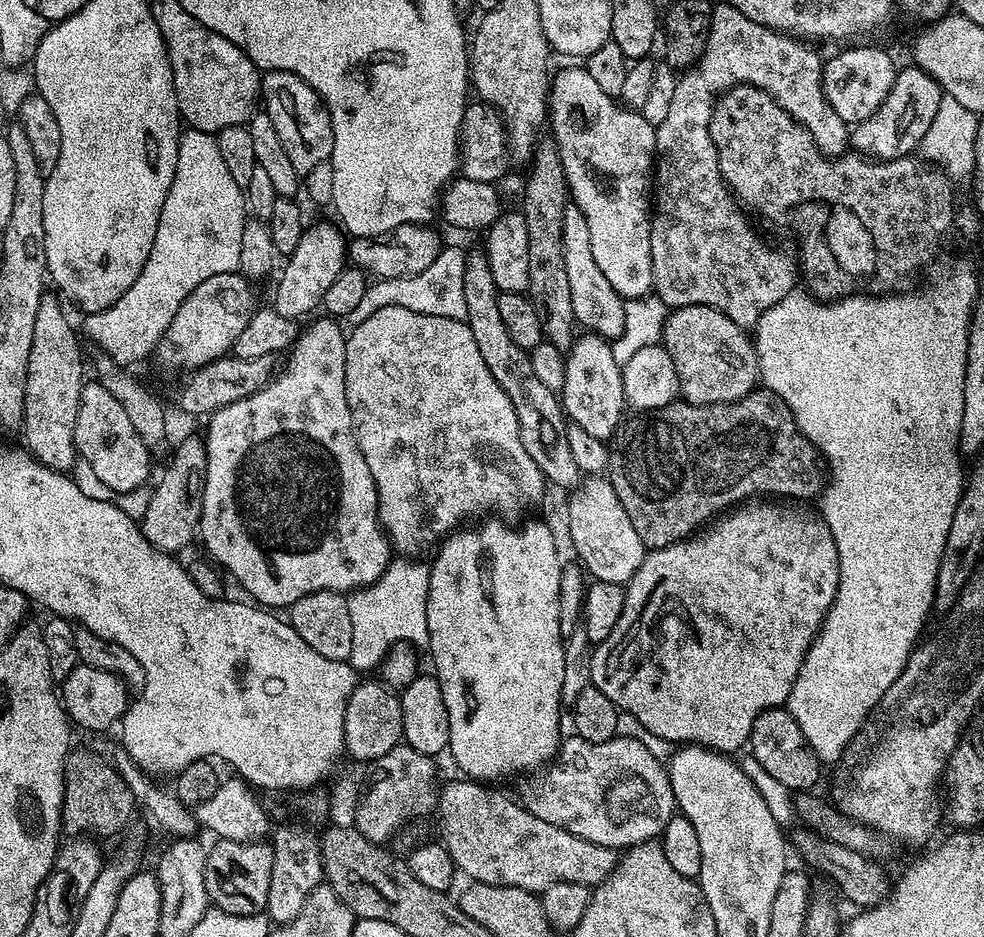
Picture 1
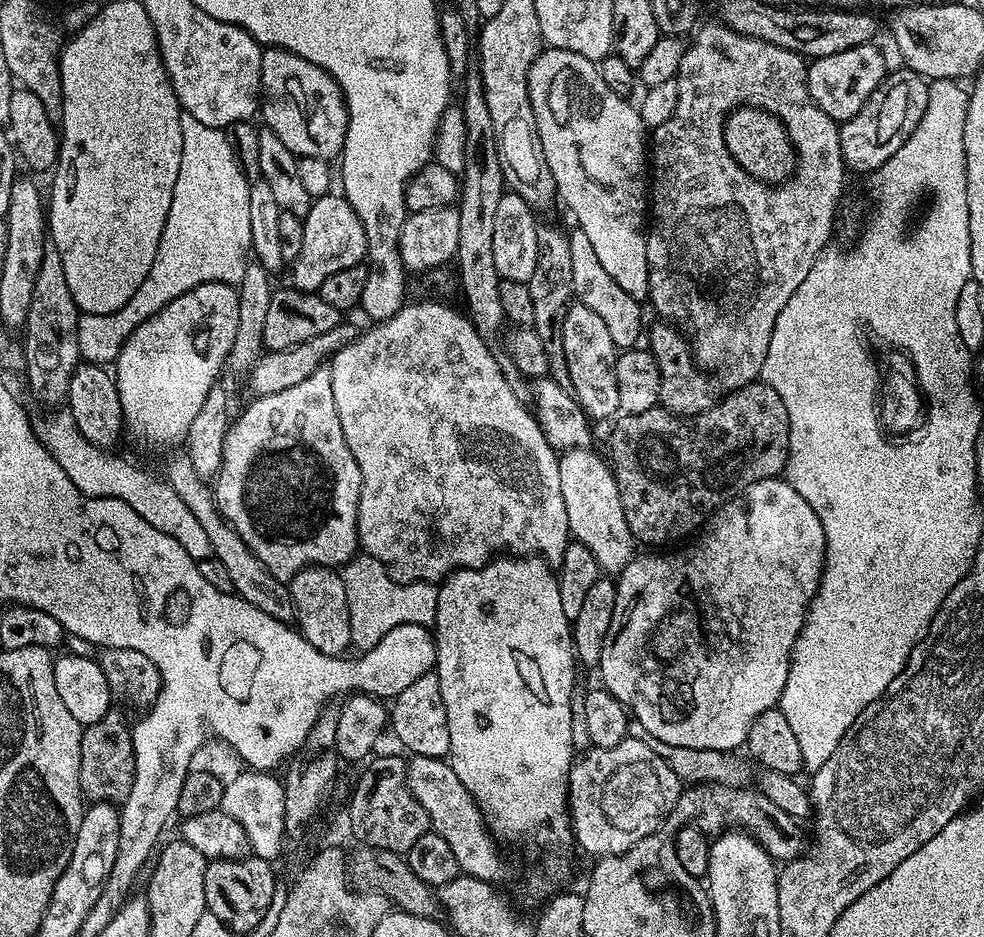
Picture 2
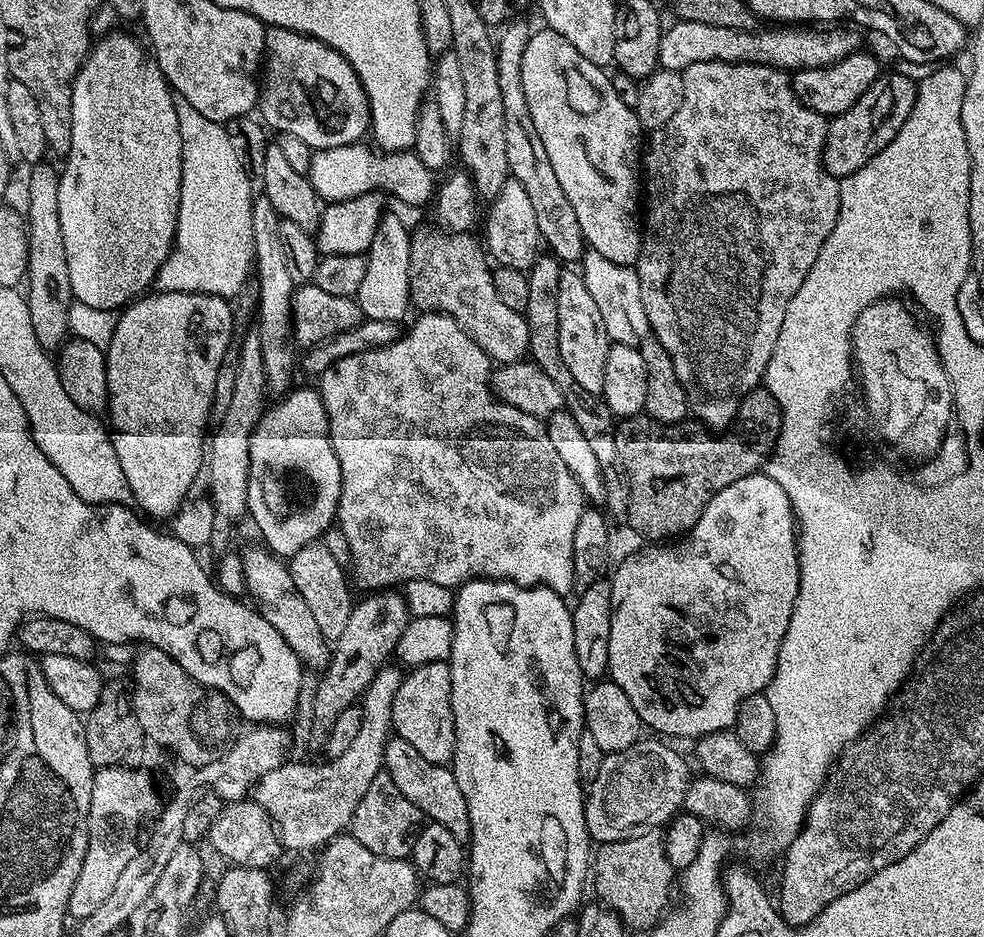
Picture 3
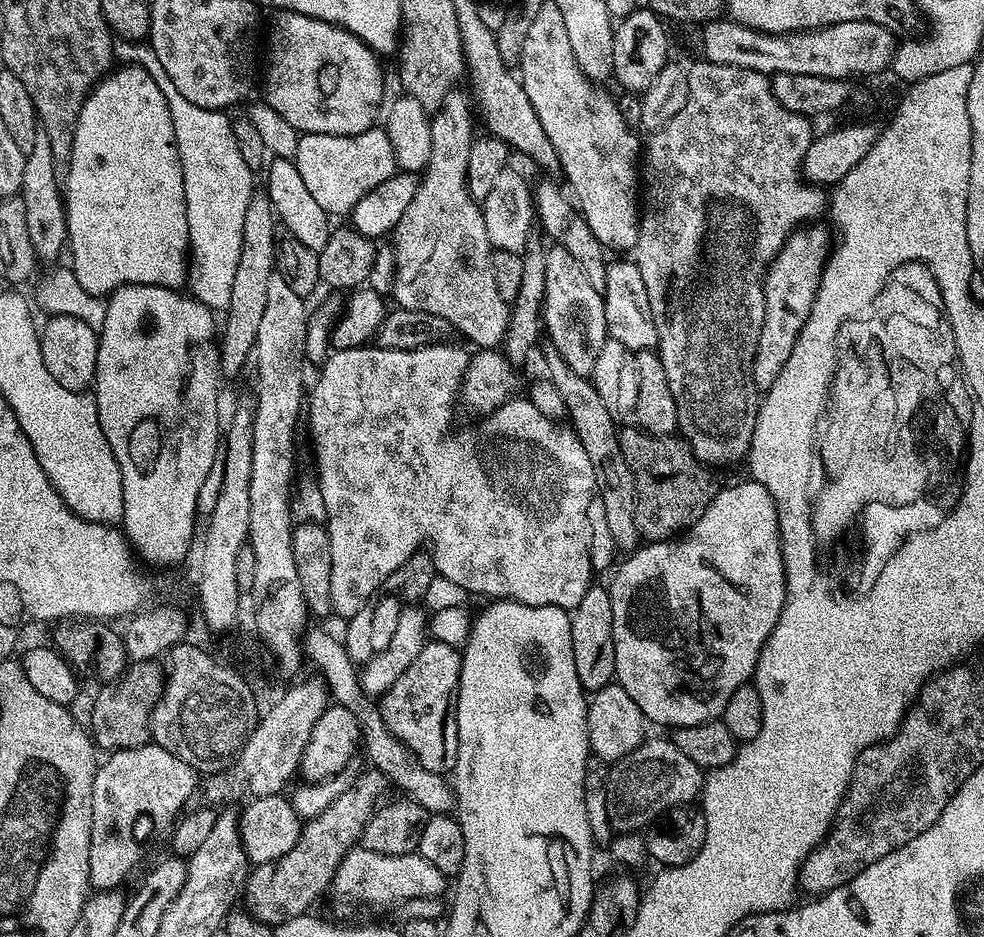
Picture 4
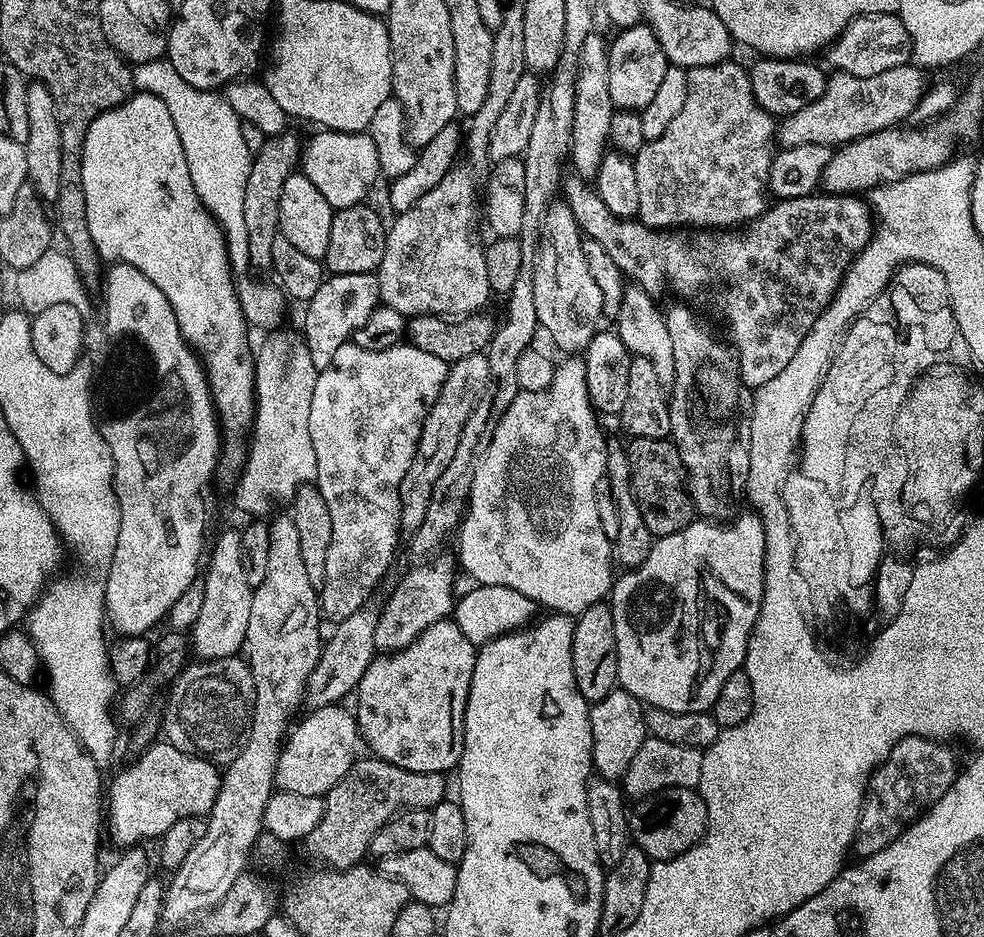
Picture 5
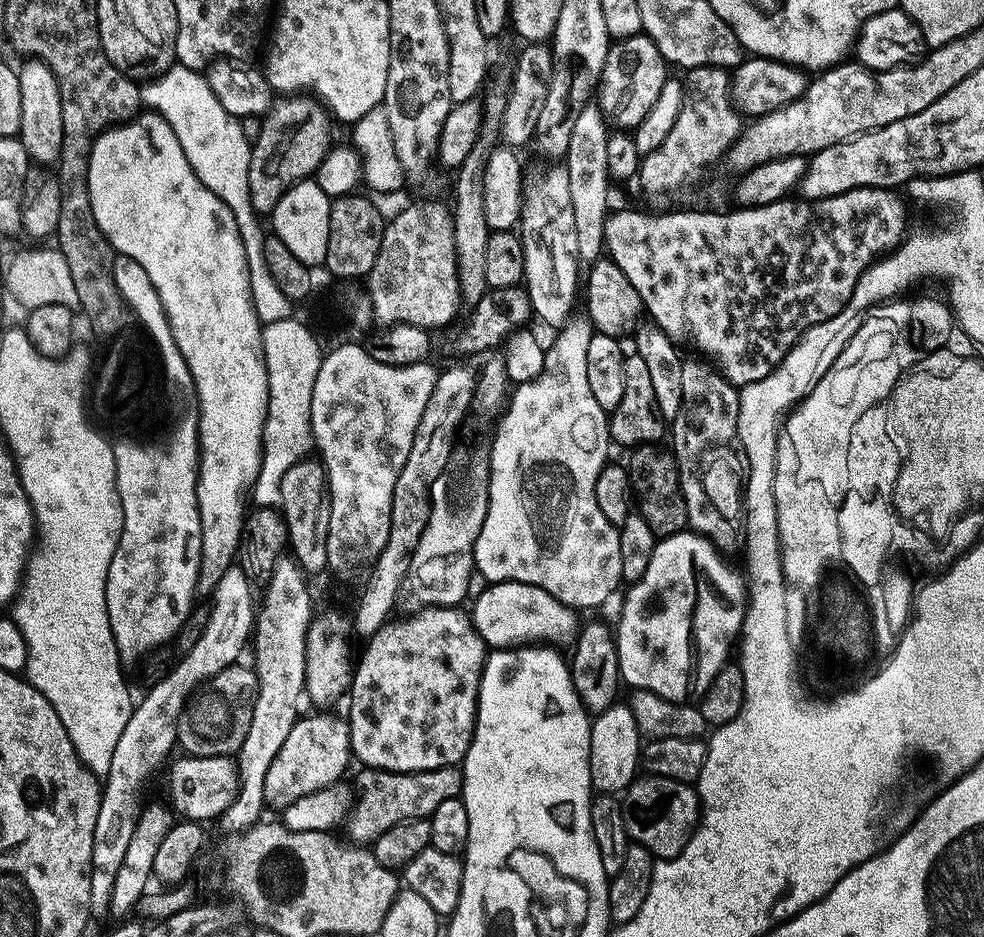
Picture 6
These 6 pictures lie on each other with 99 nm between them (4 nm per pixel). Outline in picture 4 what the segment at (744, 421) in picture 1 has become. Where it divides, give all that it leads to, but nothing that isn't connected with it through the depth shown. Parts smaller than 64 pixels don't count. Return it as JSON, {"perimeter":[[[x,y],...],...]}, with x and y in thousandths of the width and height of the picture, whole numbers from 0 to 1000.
{"perimeter":[[[649,455],[641,456],[631,456],[629,463],[636,497],[640,497],[640,506],[644,506],[644,519],[646,520],[644,557],[655,577],[666,578],[690,573],[707,560],[709,553],[717,549],[717,540],[722,540],[722,536],[728,530],[730,515],[728,517],[727,510],[724,509],[725,501],[714,495],[703,483],[703,477],[690,464],[666,465]]]}

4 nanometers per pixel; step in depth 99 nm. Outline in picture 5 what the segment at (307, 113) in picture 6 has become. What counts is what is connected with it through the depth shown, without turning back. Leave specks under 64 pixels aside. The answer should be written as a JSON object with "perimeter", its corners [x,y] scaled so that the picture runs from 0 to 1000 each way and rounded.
{"perimeter":[[[290,139],[283,145],[271,146],[268,155],[259,159],[254,177],[254,190],[250,190],[250,208],[246,216],[248,236],[250,237],[250,251],[254,257],[253,283],[257,287],[275,287],[275,266],[278,263],[278,254],[285,251],[285,212],[287,211],[287,199],[291,190],[302,182],[307,171],[307,149]]]}

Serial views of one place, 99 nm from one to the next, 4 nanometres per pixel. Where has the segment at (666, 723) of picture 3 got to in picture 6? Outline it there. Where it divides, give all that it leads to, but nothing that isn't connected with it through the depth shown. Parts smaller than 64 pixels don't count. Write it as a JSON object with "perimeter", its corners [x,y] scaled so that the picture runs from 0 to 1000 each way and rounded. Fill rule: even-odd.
{"perimeter":[[[702,566],[668,575],[661,604],[657,604],[657,613],[652,613],[649,621],[637,629],[634,646],[630,649],[630,667],[625,667],[624,670],[624,682],[630,708],[630,724],[637,733],[639,730],[639,735],[652,734],[678,747],[695,749],[702,744],[699,743],[702,739],[714,741],[722,732],[726,719],[730,719],[734,710],[741,708],[740,691],[749,686],[752,669],[756,666],[758,619],[751,609],[748,612],[744,606],[738,607],[735,632],[728,624],[727,617],[710,606],[711,593],[708,589],[716,583],[714,573]],[[713,642],[720,642],[726,653],[717,655],[720,668],[711,668],[711,674],[707,677],[705,664]],[[724,664],[734,664],[734,670],[726,670]]]}

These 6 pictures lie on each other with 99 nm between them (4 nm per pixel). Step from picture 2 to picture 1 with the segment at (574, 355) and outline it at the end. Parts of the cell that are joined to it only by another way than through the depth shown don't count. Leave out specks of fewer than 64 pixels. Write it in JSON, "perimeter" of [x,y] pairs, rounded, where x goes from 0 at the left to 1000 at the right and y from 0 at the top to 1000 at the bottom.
{"perimeter":[[[589,356],[582,362],[573,385],[571,430],[576,445],[604,467],[617,471],[630,456],[636,436],[632,390],[625,385],[622,367],[613,359]]]}

